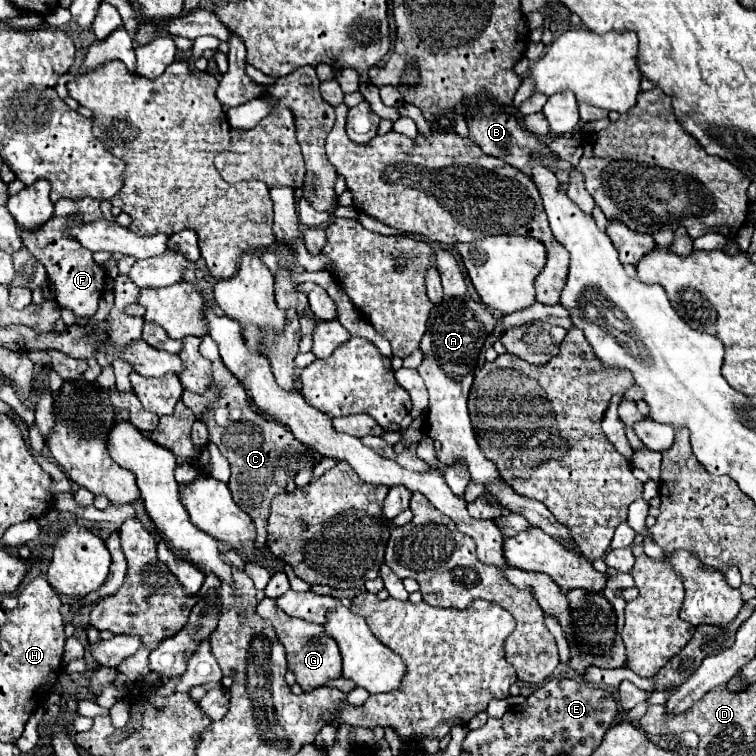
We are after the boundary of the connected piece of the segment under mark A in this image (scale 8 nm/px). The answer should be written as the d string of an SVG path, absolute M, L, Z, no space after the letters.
M454 296L436 304L430 312L426 334L422 336L420 350L424 354L422 364L418 366L418 374L424 378L428 396L430 396L430 438L438 440L442 446L436 452L436 460L440 464L454 464L456 460L466 460L472 480L476 484L498 482L498 468L484 458L482 450L476 444L476 436L468 416L468 392L474 380L476 362L486 338L492 334L496 326L494 314L482 304L472 300L470 296Z

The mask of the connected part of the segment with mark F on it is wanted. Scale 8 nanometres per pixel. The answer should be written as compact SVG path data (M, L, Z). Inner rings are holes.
M52 216L52 220L48 220L48 224L44 224L42 228L30 232L24 230L22 232L22 242L26 246L26 250L38 258L46 272L50 282L54 284L56 290L56 302L60 308L70 308L76 316L94 316L94 312L98 310L98 302L104 294L104 284L106 284L106 272L104 268L100 268L94 260L92 260L92 252L82 248L76 240L66 238L64 232L68 226L72 226L74 222L68 218L60 218L60 216Z

